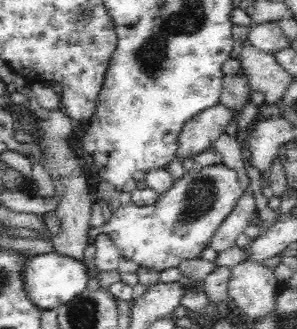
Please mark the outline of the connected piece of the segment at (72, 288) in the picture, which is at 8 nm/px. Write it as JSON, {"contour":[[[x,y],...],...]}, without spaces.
{"contour":[[[57,252],[34,255],[28,259],[22,259],[21,264],[21,282],[24,285],[25,295],[41,310],[56,309],[64,305],[64,302],[70,301],[76,297],[76,294],[87,289],[88,280],[91,278],[84,262]]]}

